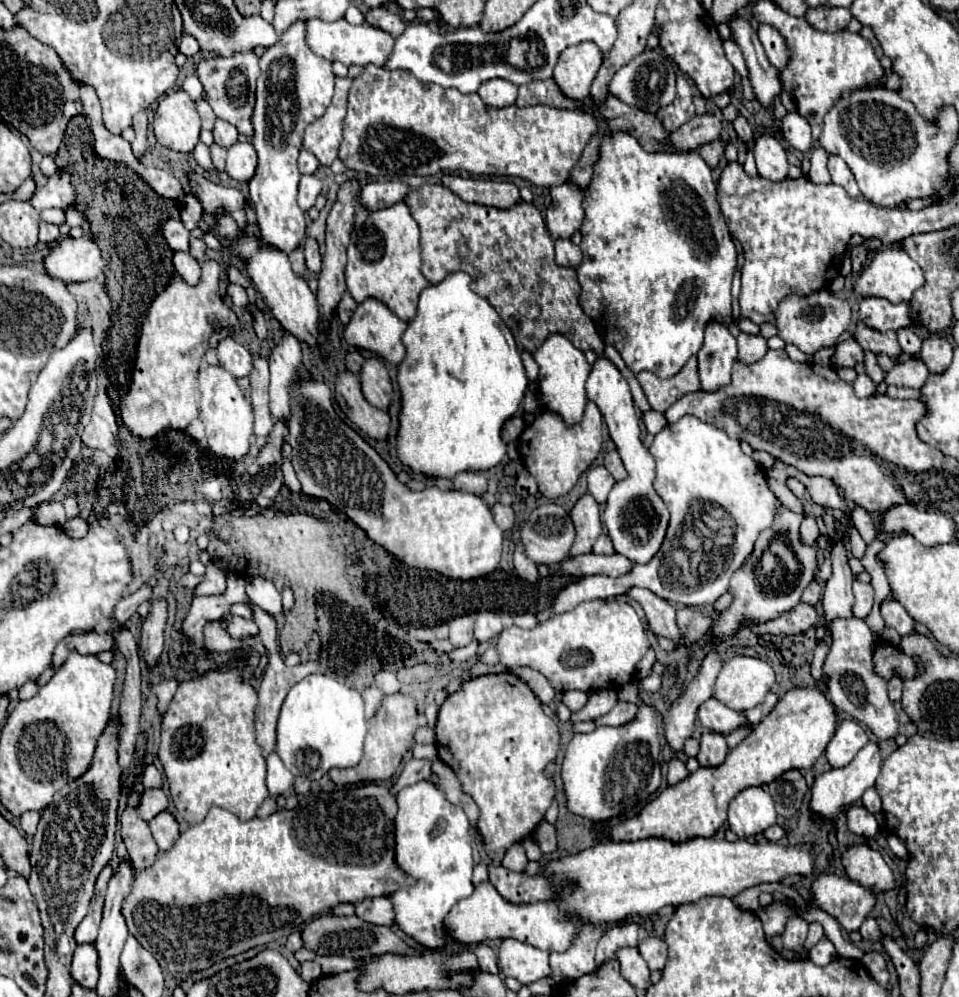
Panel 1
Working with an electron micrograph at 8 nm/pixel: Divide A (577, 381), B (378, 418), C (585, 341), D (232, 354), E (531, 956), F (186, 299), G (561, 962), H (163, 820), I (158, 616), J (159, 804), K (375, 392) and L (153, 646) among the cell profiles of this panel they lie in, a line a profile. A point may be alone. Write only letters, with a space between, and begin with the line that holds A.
A
B
C
D
E
F
G
H
I L
J
K

